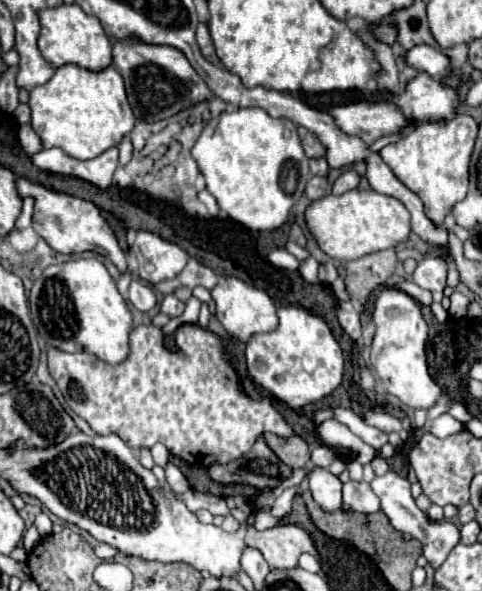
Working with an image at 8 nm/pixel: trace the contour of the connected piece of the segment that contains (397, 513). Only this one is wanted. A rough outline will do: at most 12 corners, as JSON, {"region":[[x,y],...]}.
{"region":[[390,470],[372,480],[382,512],[438,568],[460,542],[454,522],[430,522],[410,482]]}

